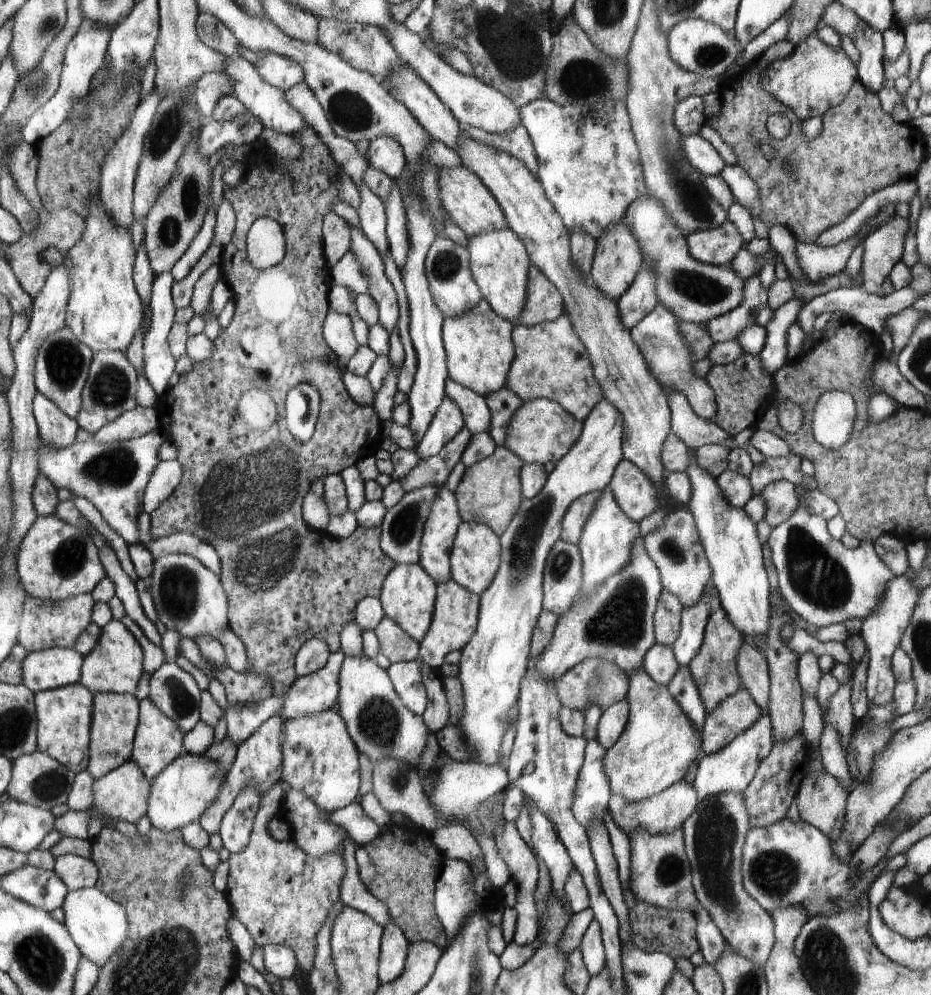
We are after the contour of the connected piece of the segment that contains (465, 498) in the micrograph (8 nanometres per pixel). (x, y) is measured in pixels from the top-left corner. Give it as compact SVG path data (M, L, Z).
M497 446L488 458L465 469L465 476L454 492L462 520L485 524L498 536L505 534L506 527L524 499L519 481L523 464L522 459L506 447Z

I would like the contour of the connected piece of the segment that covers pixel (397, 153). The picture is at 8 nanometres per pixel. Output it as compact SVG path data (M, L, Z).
M376 137L370 141L367 161L380 172L396 180L406 166L402 146L390 137Z

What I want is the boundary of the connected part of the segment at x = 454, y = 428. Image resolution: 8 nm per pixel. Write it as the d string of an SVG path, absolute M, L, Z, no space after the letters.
M444 397L434 415L426 434L419 440L414 450L420 461L437 455L465 426L459 407L448 397Z

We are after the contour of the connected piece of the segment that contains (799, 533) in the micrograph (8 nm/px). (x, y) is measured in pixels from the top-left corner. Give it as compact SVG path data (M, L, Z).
M794 486L799 500L798 510L792 518L775 526L767 540L767 547L771 551L771 560L778 576L779 594L804 622L817 626L818 629L844 623L848 619L858 619L863 622L880 604L888 582L898 576L900 571L893 571L883 563L871 541L864 540L856 549L847 549L842 542L831 538L827 533L826 520L821 516L813 515L811 509L807 509L803 503L803 494L810 491L809 487Z

